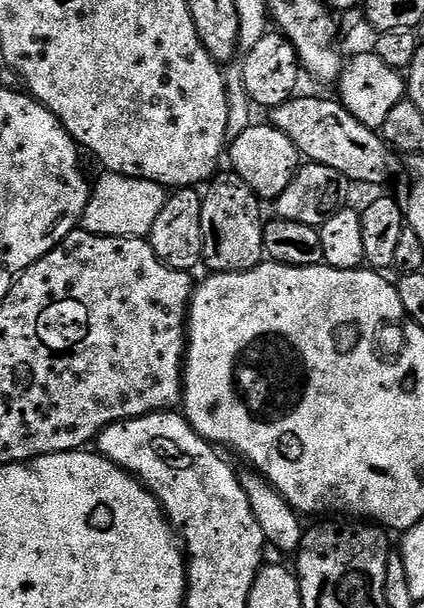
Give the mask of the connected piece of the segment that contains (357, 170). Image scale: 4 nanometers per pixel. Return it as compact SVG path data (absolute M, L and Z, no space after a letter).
M295 95L289 101L280 103L276 108L269 110L269 124L275 125L280 131L284 131L284 135L288 135L288 139L292 139L292 143L296 143L299 154L307 162L323 164L324 167L330 167L334 171L338 171L340 175L344 175L350 183L363 181L366 185L382 185L386 181L386 176L390 173L390 157L392 158L392 150L381 136L375 130L364 127L364 123L360 123L360 119L356 119L350 112L342 106L341 100L333 99L329 101L326 97L302 97L303 95Z

